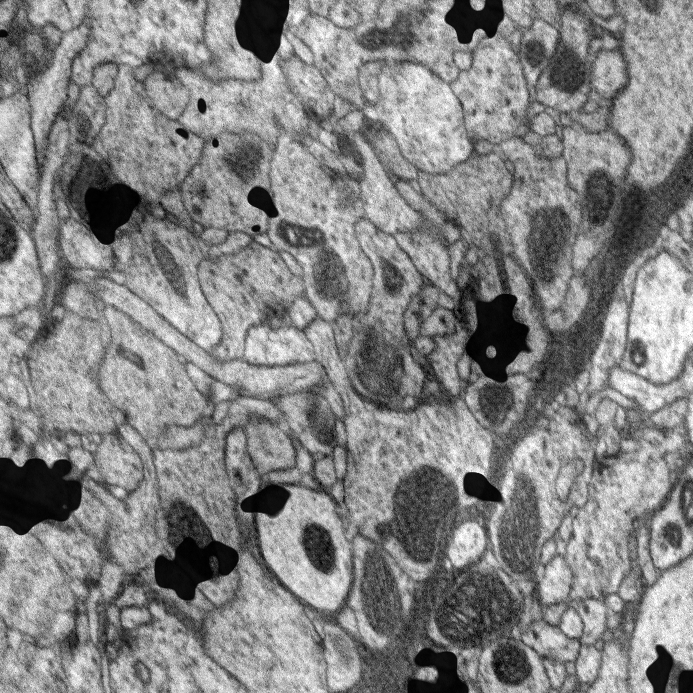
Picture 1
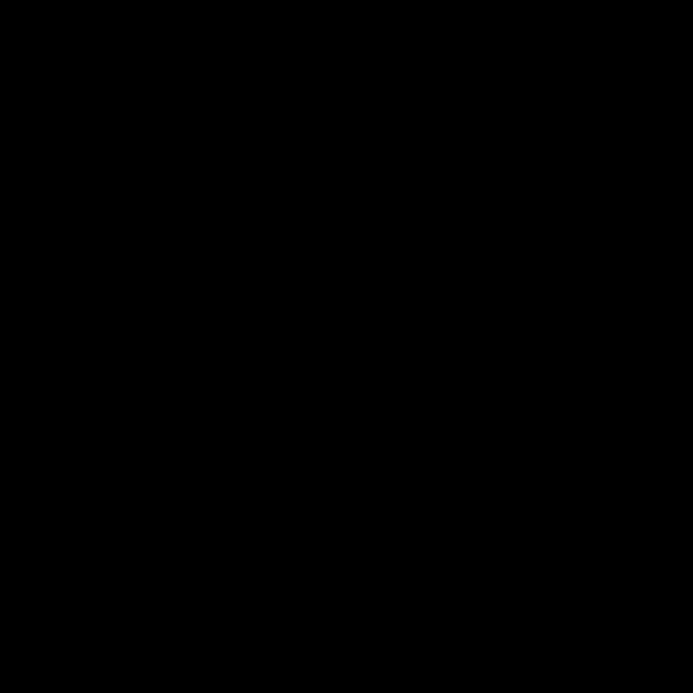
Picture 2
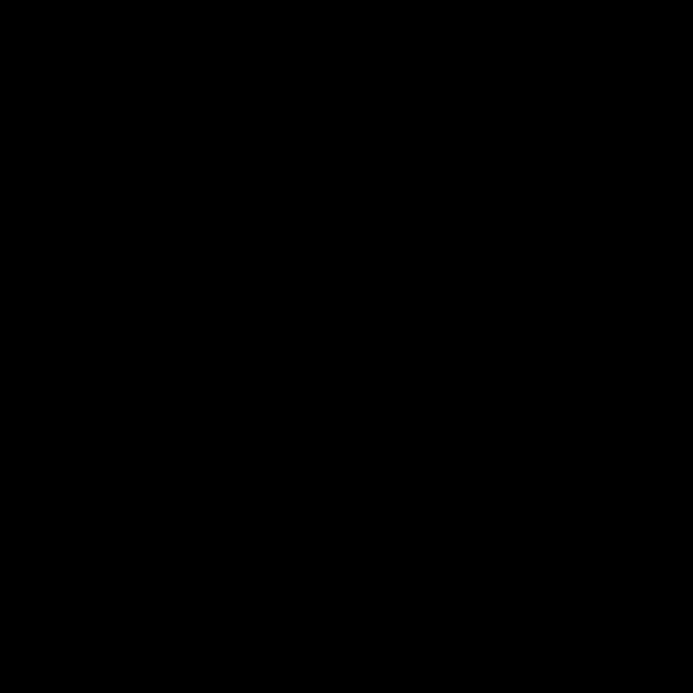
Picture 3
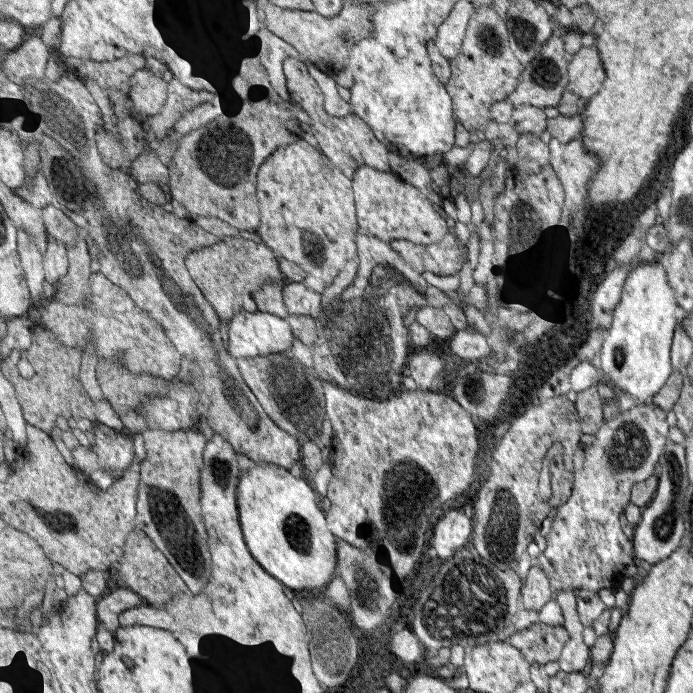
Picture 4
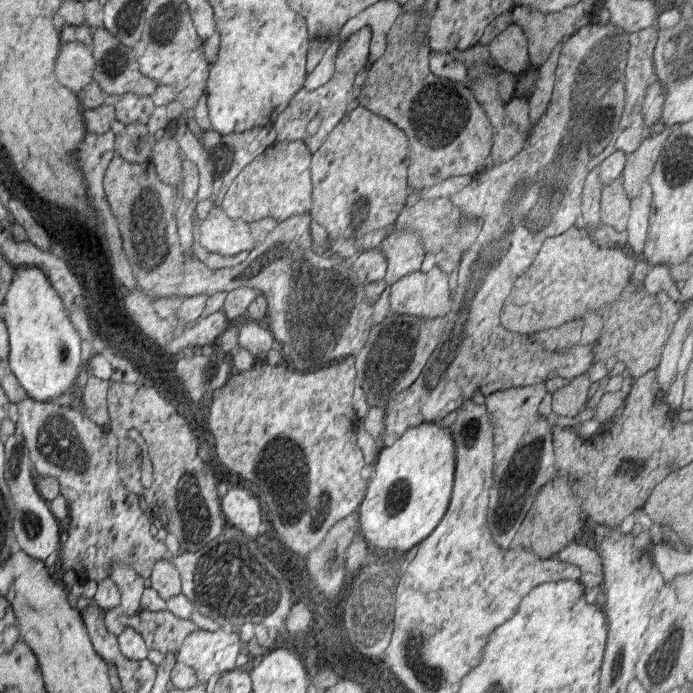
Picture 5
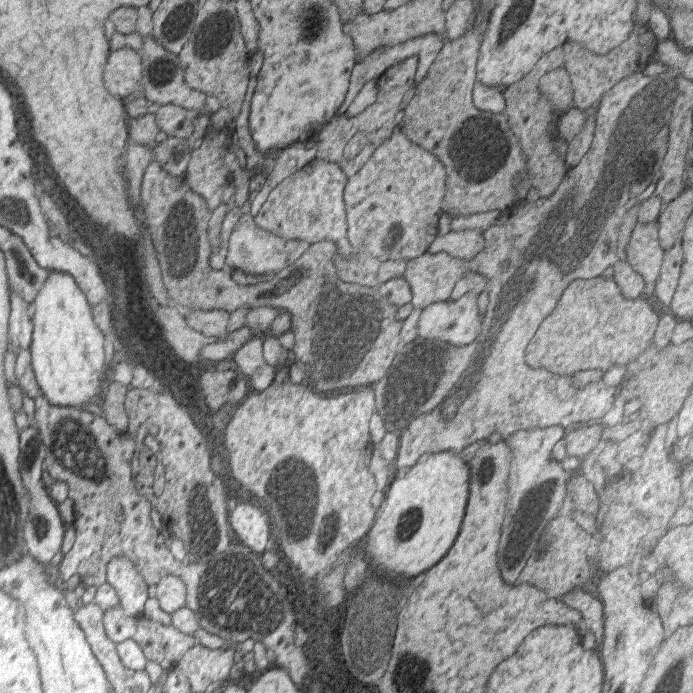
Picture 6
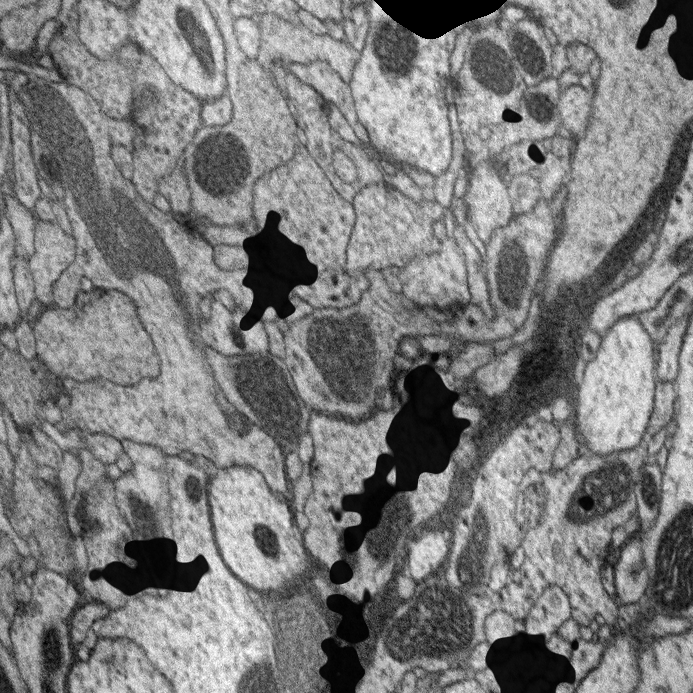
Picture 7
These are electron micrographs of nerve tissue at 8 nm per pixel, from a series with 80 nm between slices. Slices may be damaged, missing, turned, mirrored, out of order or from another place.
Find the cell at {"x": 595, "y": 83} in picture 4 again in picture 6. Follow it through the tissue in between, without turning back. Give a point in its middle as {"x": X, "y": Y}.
{"x": 124, "y": 69}

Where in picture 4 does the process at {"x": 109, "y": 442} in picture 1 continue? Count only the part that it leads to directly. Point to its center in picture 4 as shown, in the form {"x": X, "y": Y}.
{"x": 111, "y": 450}

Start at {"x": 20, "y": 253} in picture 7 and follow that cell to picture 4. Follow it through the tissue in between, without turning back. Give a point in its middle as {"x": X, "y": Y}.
{"x": 24, "y": 216}

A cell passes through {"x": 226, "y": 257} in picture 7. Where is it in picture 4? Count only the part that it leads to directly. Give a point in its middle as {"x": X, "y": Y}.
{"x": 223, "y": 272}

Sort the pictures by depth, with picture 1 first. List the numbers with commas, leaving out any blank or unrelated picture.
1, 4, 5, 6, 7

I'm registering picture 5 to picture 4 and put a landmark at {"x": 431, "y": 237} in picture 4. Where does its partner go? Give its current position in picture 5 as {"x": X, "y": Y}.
{"x": 234, "y": 218}

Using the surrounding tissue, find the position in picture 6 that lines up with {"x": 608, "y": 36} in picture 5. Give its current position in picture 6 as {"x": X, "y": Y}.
{"x": 649, "y": 86}

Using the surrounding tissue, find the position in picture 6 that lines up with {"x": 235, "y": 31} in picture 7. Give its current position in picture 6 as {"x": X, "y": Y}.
{"x": 477, "y": 12}

